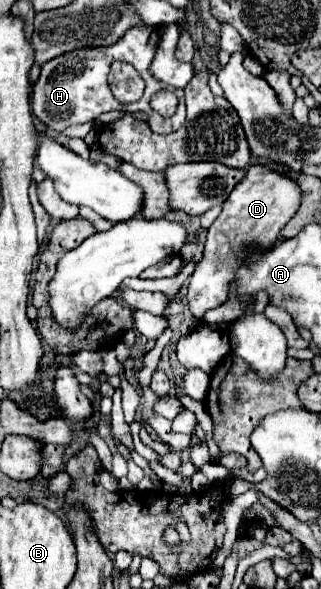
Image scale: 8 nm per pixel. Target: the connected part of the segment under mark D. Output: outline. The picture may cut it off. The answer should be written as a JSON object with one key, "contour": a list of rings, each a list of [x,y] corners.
{"contour":[[[263,164],[249,166],[245,178],[233,188],[229,198],[223,202],[219,218],[207,230],[203,258],[191,274],[187,300],[189,310],[195,318],[201,318],[203,312],[217,308],[225,302],[225,296],[229,294],[229,284],[233,282],[231,278],[235,276],[235,268],[239,266],[241,258],[239,250],[245,250],[245,246],[269,248],[275,242],[275,238],[279,238],[283,226],[291,220],[291,216],[299,208],[299,202],[301,194],[299,184],[295,180]]]}

